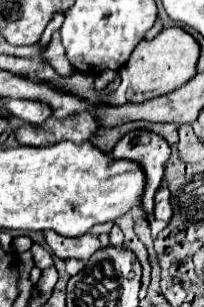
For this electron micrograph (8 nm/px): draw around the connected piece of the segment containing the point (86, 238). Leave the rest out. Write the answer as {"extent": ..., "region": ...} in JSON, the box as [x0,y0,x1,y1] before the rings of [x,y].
{"extent":[45,231,103,261],"region":[[[45,231],[45,241],[55,257],[59,259],[81,259],[87,261],[103,245],[93,235],[81,235],[81,239],[61,237],[55,231]]]}

